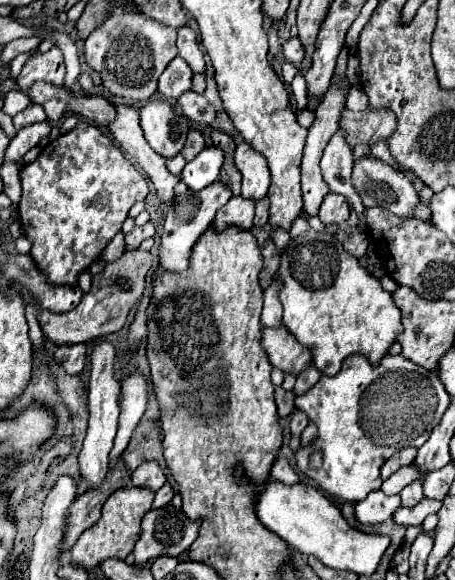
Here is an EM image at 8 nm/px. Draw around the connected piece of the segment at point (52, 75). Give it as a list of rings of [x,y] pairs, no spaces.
[[[53,46],[49,52],[35,54],[25,62],[25,66],[17,78],[17,84],[23,90],[31,88],[35,82],[49,82],[49,84],[61,86],[63,78],[65,78],[63,52],[57,46]]]

